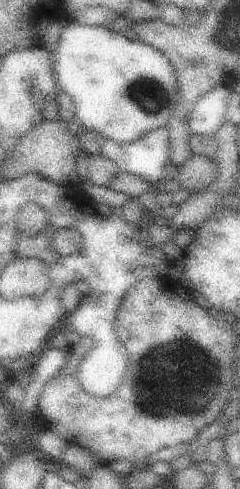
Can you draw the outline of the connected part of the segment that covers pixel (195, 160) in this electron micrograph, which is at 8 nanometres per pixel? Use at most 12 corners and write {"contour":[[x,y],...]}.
{"contour":[[193,153],[177,173],[189,197],[217,177],[217,163]]}

